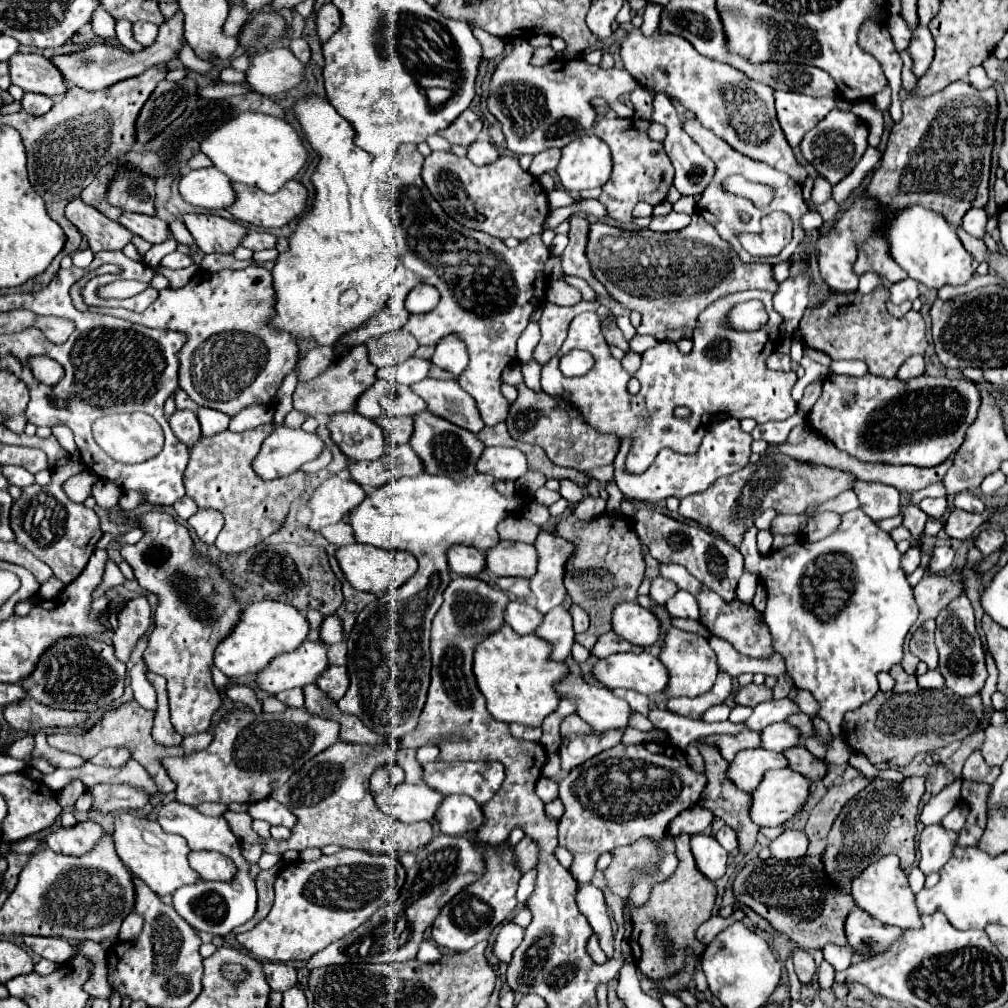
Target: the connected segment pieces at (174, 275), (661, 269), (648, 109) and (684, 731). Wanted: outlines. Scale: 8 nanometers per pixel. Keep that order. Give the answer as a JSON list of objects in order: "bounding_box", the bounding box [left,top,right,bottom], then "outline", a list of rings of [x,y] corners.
[{"bounding_box":[159,265,198,288],"outline":[[[195,265],[181,270],[170,270],[159,266],[159,272],[169,280],[169,286],[171,286],[171,288],[181,288],[183,284],[187,284],[187,282],[191,280],[191,276],[194,276],[197,271],[198,267]]]},{"bounding_box":[587,214,777,342],"outline":[[[693,214],[693,220],[685,230],[669,232],[669,234],[657,234],[647,230],[647,236],[643,236],[641,232],[629,232],[599,222],[599,226],[591,226],[589,230],[587,260],[595,278],[607,288],[607,294],[621,306],[629,310],[637,310],[643,316],[643,334],[667,342],[677,342],[679,338],[691,338],[699,312],[725,294],[739,290],[753,290],[753,288],[767,292],[777,290],[771,264],[741,262],[741,258],[731,248],[731,244],[725,242],[719,234],[715,234],[713,226],[705,222],[705,218],[699,214]]]},{"bounding_box":[631,86,655,122],"outline":[[[637,86],[631,92],[631,104],[633,104],[633,110],[635,110],[637,118],[643,118],[643,120],[651,122],[651,116],[653,116],[653,98],[655,98],[655,94],[651,94],[651,90],[647,90],[643,86]]]},{"bounding_box":[649,710,745,750],"outline":[[[651,710],[649,720],[653,722],[655,728],[661,728],[669,732],[671,742],[685,750],[695,738],[699,736],[709,736],[709,734],[737,734],[745,726],[743,724],[733,724],[733,722],[717,722],[717,724],[707,724],[703,720],[689,720],[681,718],[669,710]]]}]

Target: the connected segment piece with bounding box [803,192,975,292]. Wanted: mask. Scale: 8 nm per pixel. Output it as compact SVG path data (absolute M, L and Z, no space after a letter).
M865 192L857 196L853 204L841 214L839 222L831 228L829 234L809 242L803 248L803 260L817 256L819 272L831 290L855 292L859 276L853 272L853 264L859 248L863 246L863 240L871 238L871 234L881 234L889 244L891 258L909 274L909 278L925 284L927 288L939 290L945 284L965 284L975 274L971 266L971 254L963 248L955 228L951 228L951 224L941 214L919 204L901 210L887 210L879 200L865 196Z

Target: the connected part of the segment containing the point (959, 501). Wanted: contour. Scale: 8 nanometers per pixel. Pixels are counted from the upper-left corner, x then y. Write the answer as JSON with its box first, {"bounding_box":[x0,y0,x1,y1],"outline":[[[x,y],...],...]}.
{"bounding_box":[953,492,985,512],"outline":[[[967,492],[955,496],[953,504],[955,504],[957,508],[961,508],[961,510],[967,510],[967,512],[983,512],[983,510],[985,510],[983,500],[981,500],[979,496],[975,496],[975,494],[967,494]]]}

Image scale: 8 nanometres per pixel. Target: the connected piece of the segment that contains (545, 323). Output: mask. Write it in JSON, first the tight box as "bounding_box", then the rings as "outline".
{"bounding_box":[533,300,597,366],"outline":[[[581,300],[579,304],[575,306],[569,306],[569,308],[563,308],[563,306],[557,306],[557,304],[551,304],[551,302],[543,302],[543,316],[539,320],[539,326],[541,326],[541,340],[533,352],[533,358],[545,366],[549,358],[553,358],[561,344],[565,342],[567,338],[567,328],[571,324],[571,320],[581,314],[581,312],[589,312],[589,310],[597,310],[597,302],[587,302],[587,300]]]}

